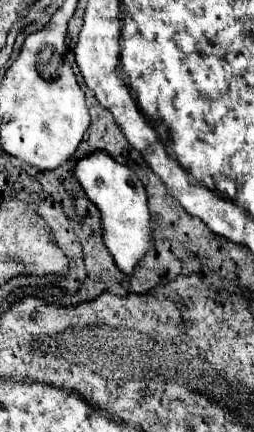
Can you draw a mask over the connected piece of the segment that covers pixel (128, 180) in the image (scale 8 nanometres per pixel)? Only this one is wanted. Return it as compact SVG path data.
M103 152L89 154L75 166L75 176L81 182L87 198L99 208L103 224L103 242L111 252L117 268L123 274L133 274L139 260L147 254L153 244L151 214L147 210L147 194L135 172L115 162Z

